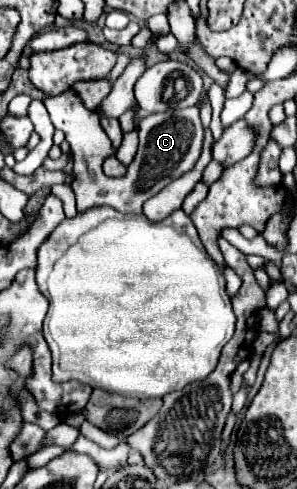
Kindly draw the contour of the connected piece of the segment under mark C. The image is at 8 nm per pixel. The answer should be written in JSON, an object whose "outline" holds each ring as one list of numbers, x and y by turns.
{"outline":[[65,90,63,94,47,98,45,108,53,126,65,134,73,152,75,182,71,188,75,192,79,212,95,206,111,206,121,214,141,214,143,202,181,174,189,172,202,152,205,128,199,120,197,106,173,110,171,114,149,114,139,120,139,150,135,162,127,166,127,174,123,178,105,178,101,165,107,158,115,156,115,146,99,124,99,116,79,102,75,90]]}

